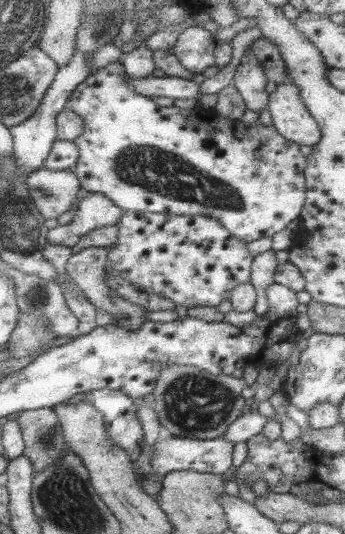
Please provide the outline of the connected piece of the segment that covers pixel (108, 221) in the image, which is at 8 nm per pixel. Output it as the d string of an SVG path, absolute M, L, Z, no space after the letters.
M91 192L76 204L75 220L48 232L48 240L55 244L75 246L84 234L97 228L114 226L121 221L123 209L104 194Z

